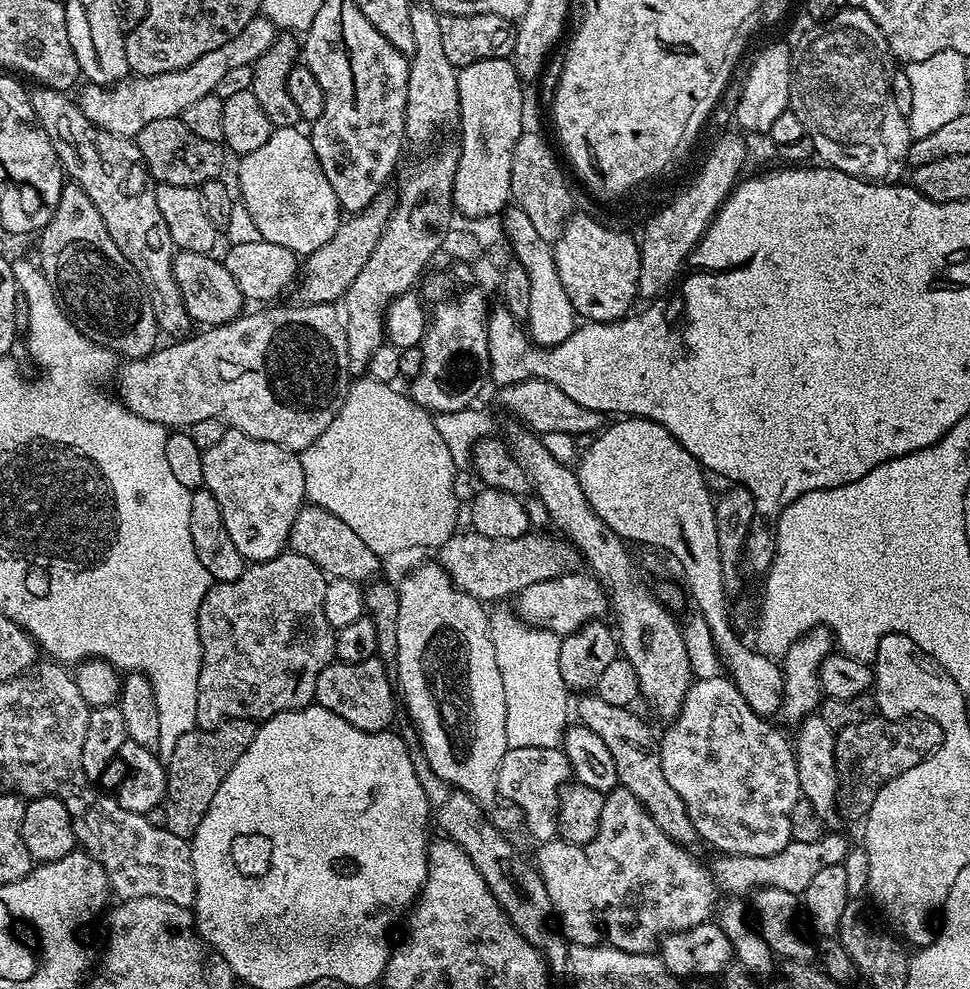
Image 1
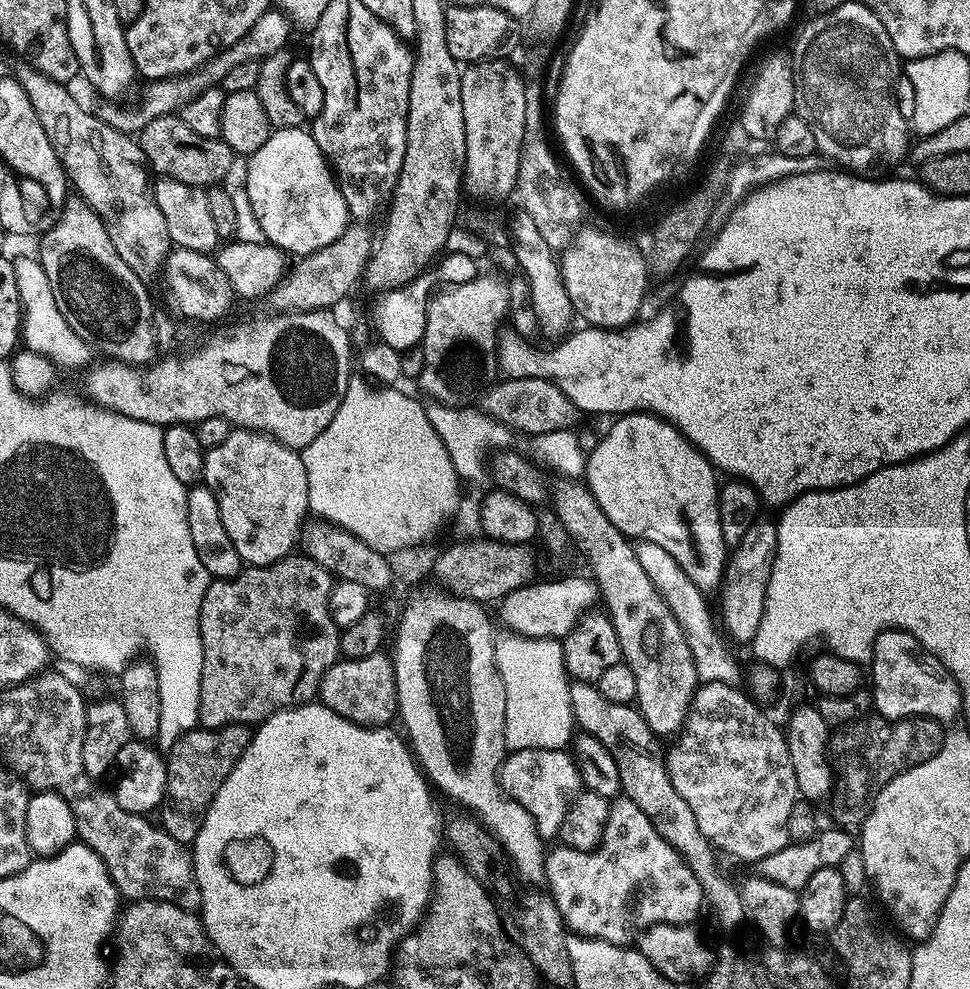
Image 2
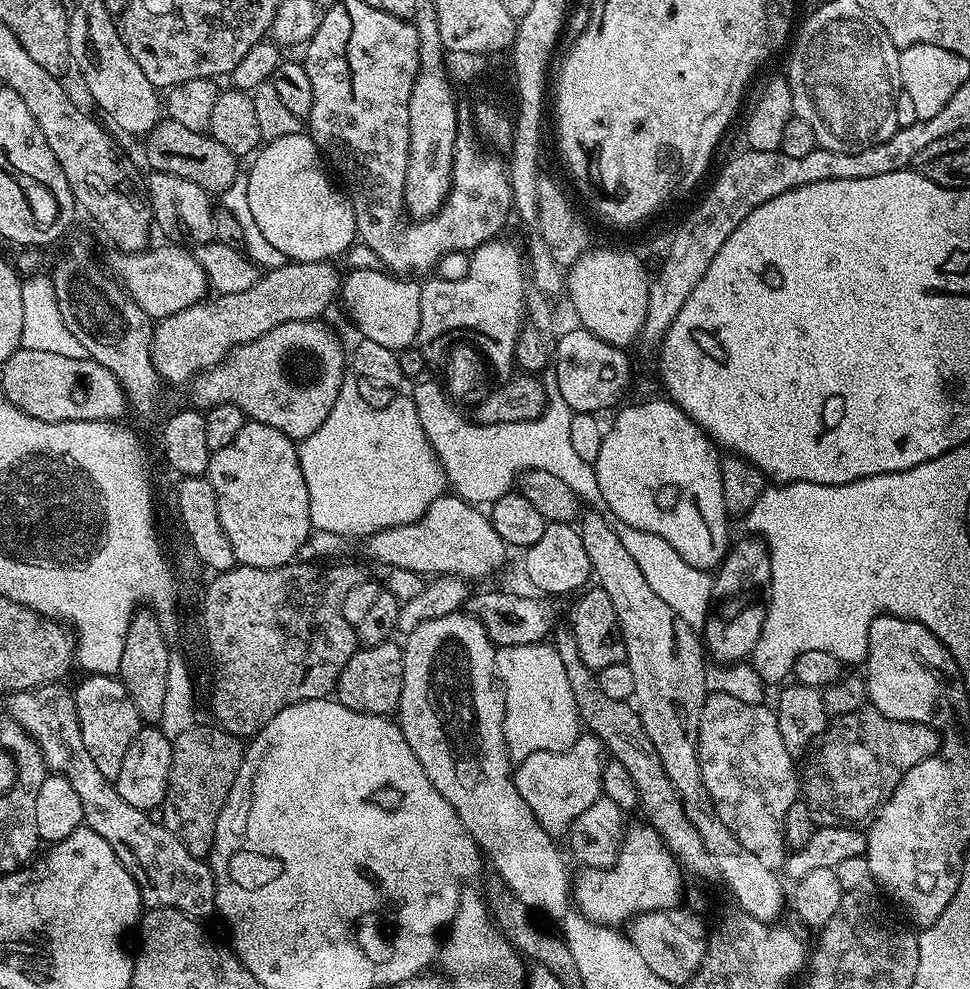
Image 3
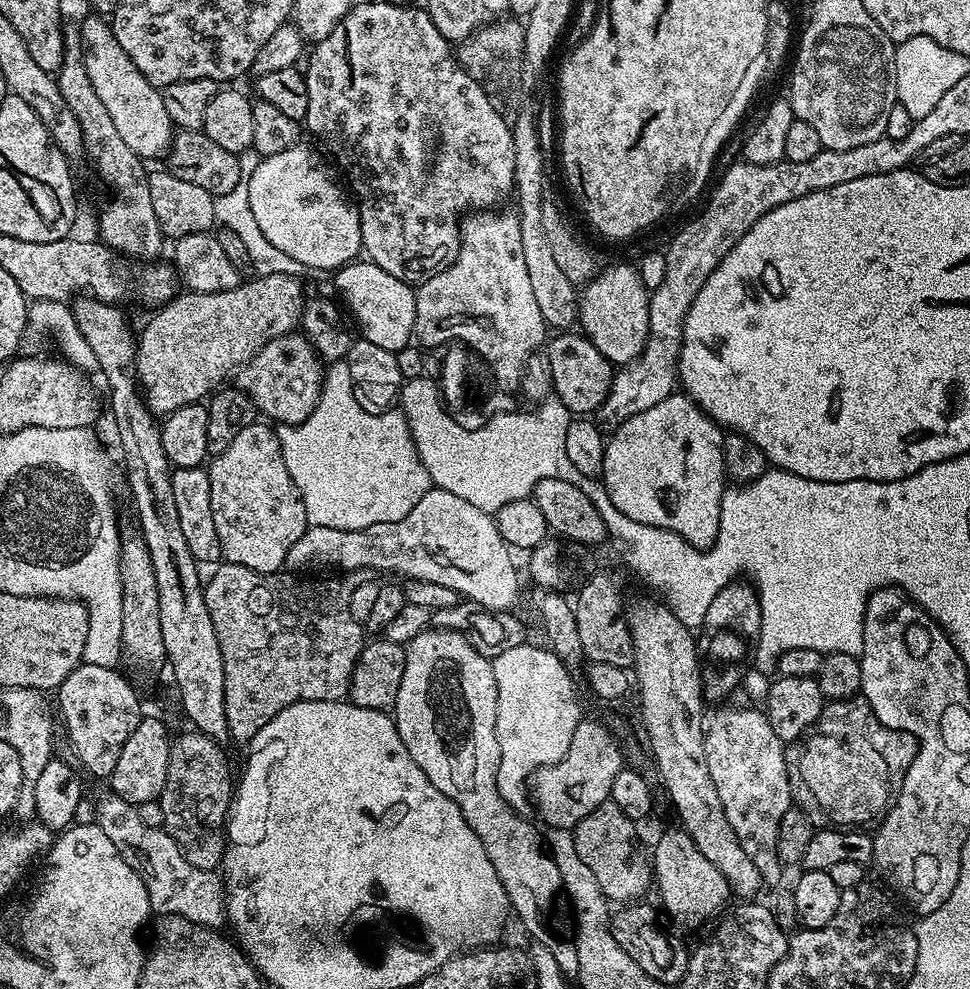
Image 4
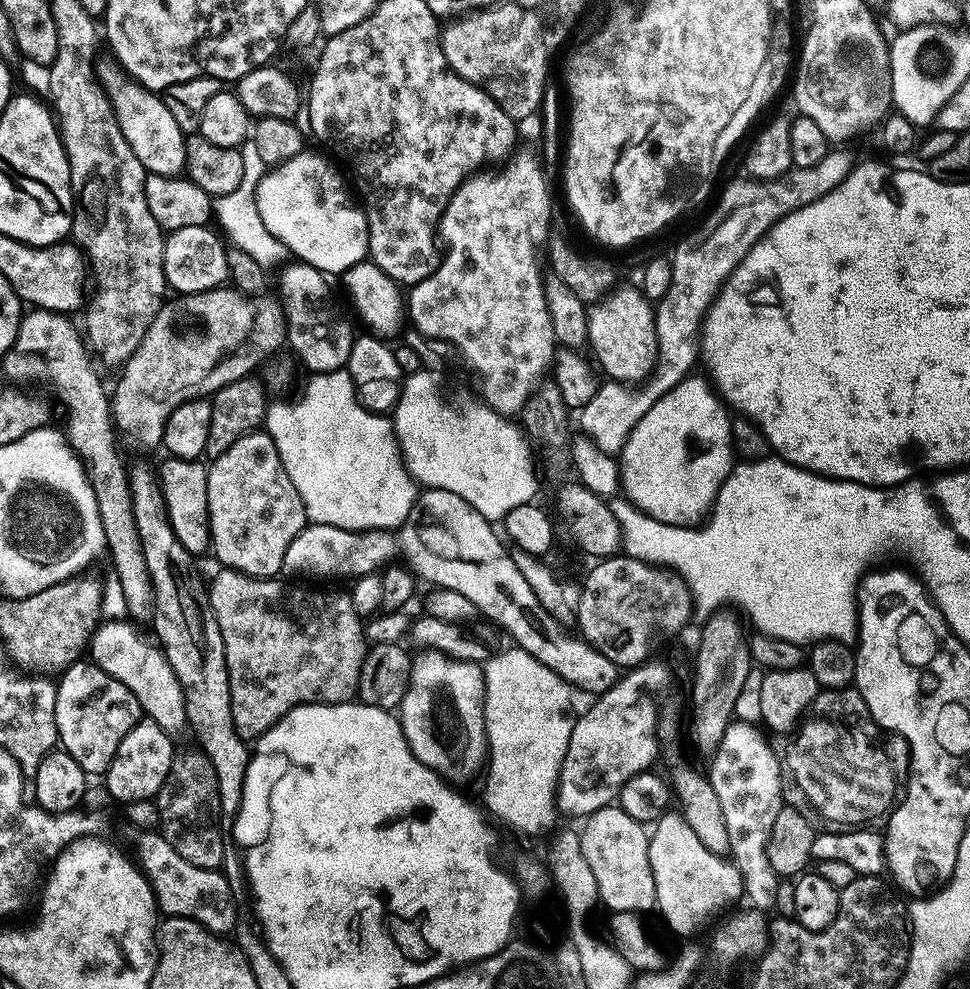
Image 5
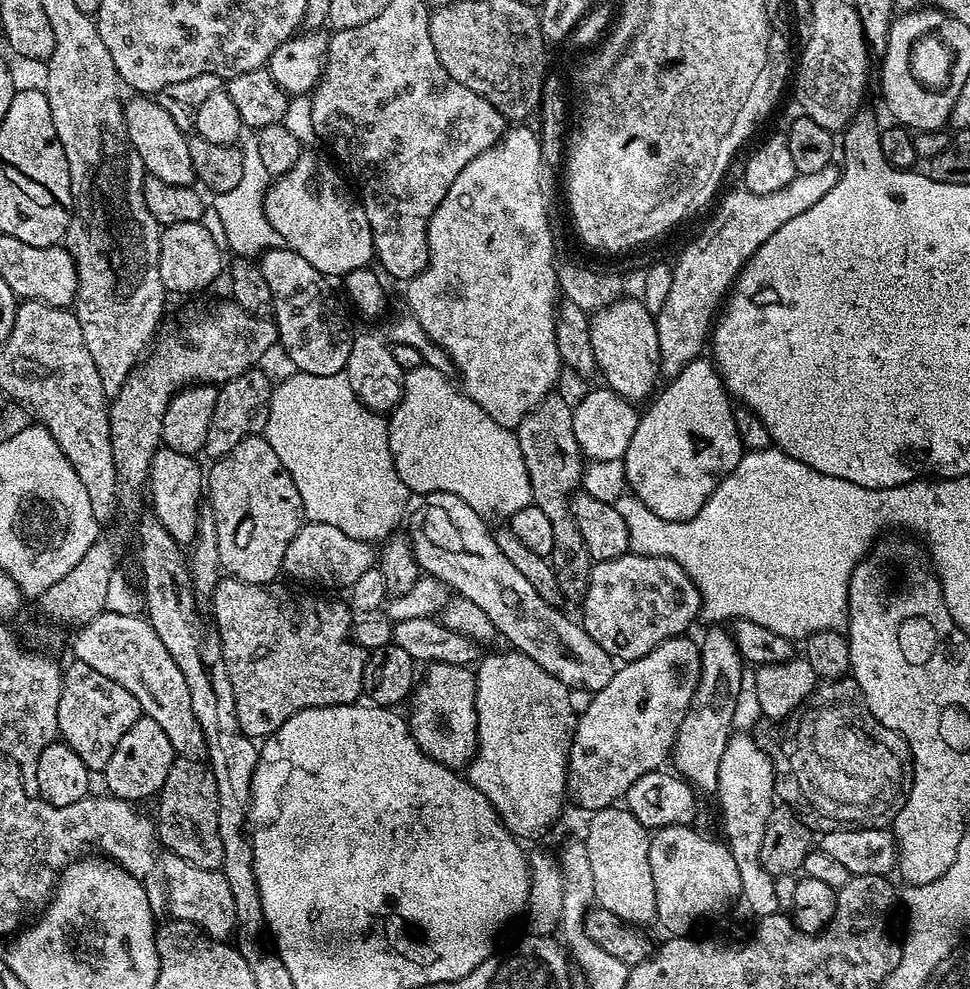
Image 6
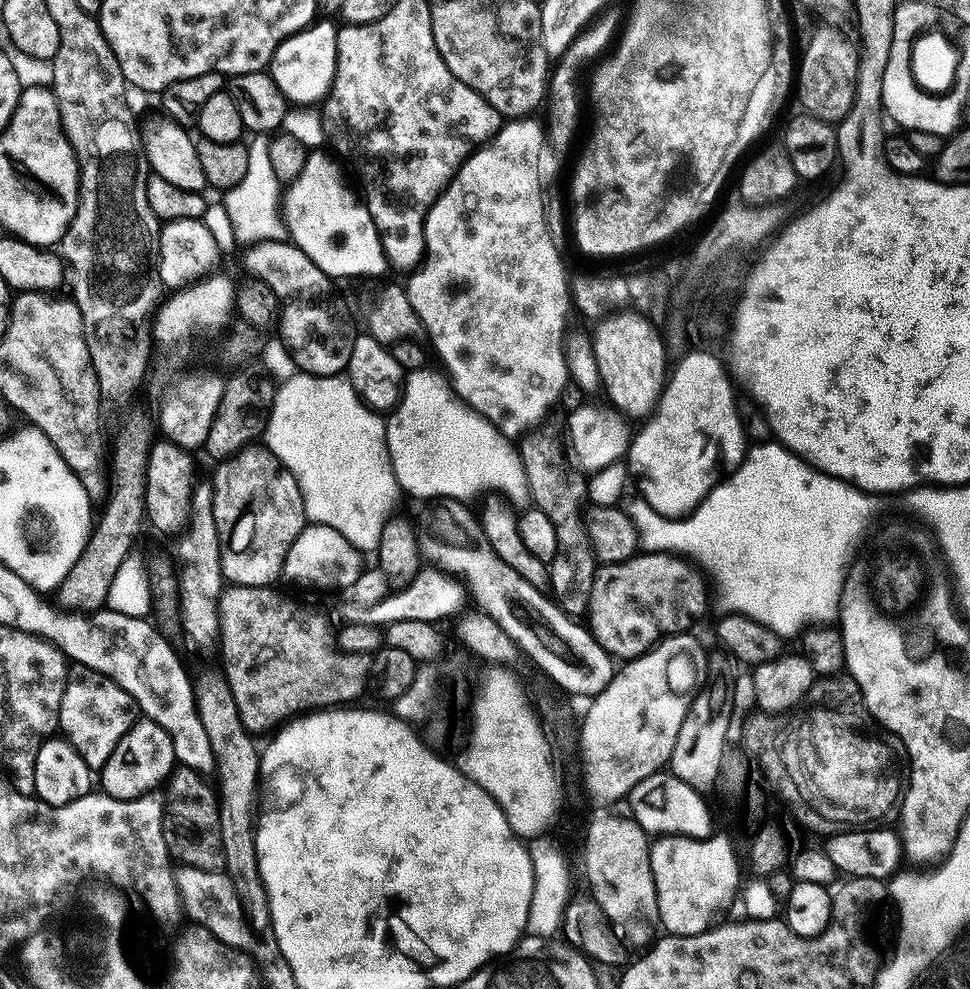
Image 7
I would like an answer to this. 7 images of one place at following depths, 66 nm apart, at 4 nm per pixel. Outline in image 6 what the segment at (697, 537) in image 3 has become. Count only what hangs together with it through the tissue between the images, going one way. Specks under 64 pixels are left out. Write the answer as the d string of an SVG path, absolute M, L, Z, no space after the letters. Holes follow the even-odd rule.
M708 358L691 360L665 384L668 385L664 389L661 387L647 405L649 408L643 409L638 426L634 430L634 438L630 438L630 446L623 458L626 484L631 495L642 501L651 512L658 514L658 518L692 520L700 513L704 503L712 497L716 485L728 476L740 461L742 445L738 430L735 429L734 404L715 363Z

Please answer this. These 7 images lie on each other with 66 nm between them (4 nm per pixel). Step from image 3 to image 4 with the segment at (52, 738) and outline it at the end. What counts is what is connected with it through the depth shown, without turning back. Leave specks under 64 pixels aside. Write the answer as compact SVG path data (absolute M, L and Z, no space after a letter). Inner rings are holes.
M107 794L96 804L94 823L102 830L106 830L106 838L114 842L118 853L129 863L129 866L141 876L149 892L149 906L156 916L181 916L190 918L190 922L201 924L207 928L219 929L226 920L226 897L224 895L224 881L215 871L207 872L198 866L190 866L174 838L165 832L163 827L147 824L140 817L141 809L137 805L126 802L115 794Z

